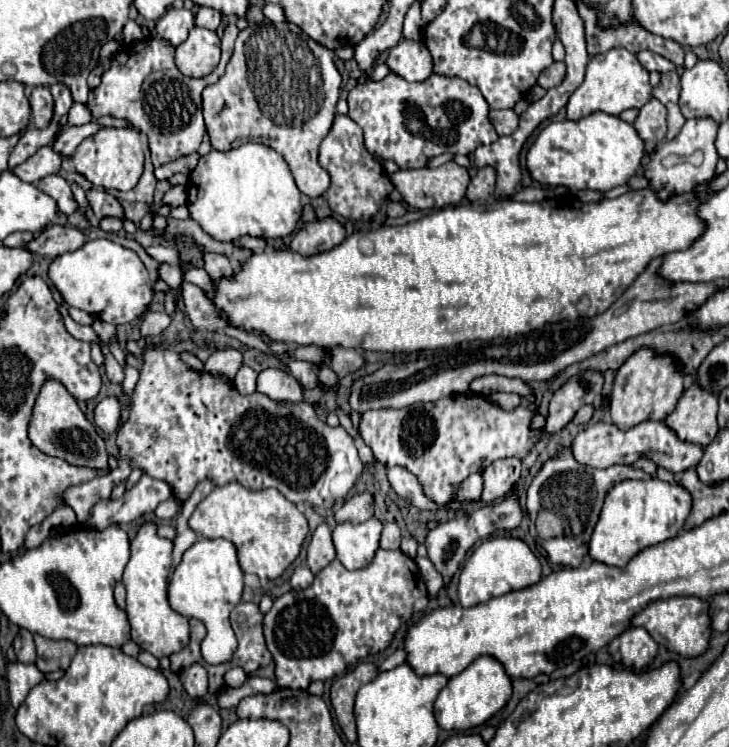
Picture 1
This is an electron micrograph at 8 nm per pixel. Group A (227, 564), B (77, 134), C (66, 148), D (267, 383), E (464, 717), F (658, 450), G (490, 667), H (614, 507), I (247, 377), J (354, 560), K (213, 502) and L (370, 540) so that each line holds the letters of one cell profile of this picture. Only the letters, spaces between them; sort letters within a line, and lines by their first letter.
A
B C
D
E G
F
H
I
J L
K

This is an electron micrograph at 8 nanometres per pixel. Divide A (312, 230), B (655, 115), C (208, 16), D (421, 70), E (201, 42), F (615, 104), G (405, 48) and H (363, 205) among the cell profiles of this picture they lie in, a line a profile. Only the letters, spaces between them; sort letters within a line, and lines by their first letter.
A
B
C
D G
E
F
H

